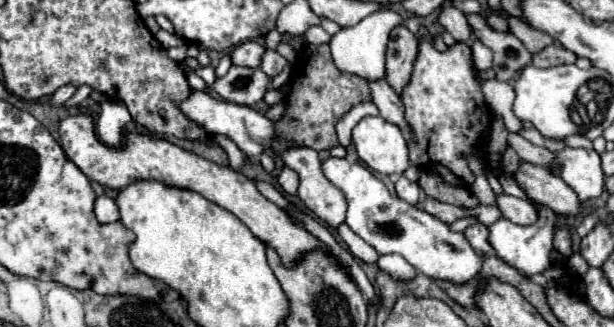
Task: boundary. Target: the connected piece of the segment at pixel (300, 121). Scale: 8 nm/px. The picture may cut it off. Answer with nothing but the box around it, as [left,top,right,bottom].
[274,44,370,152]

